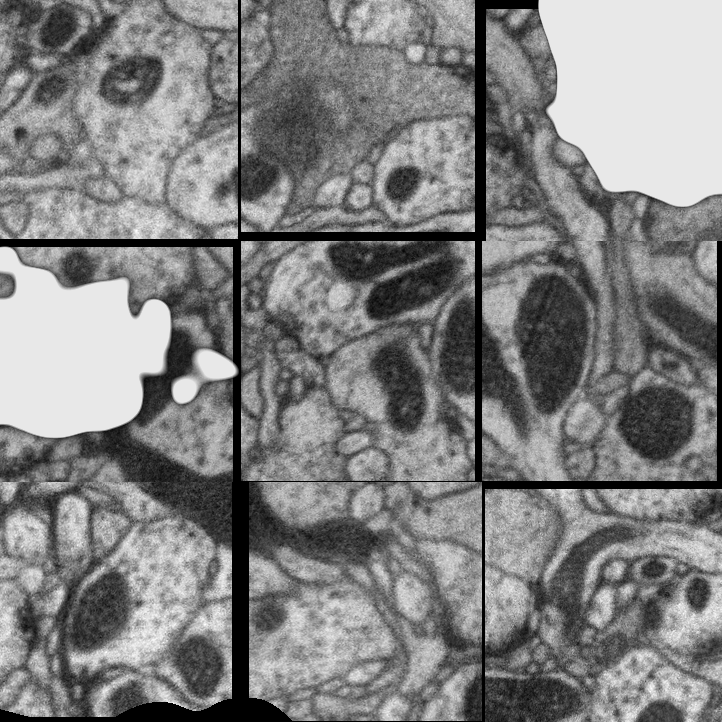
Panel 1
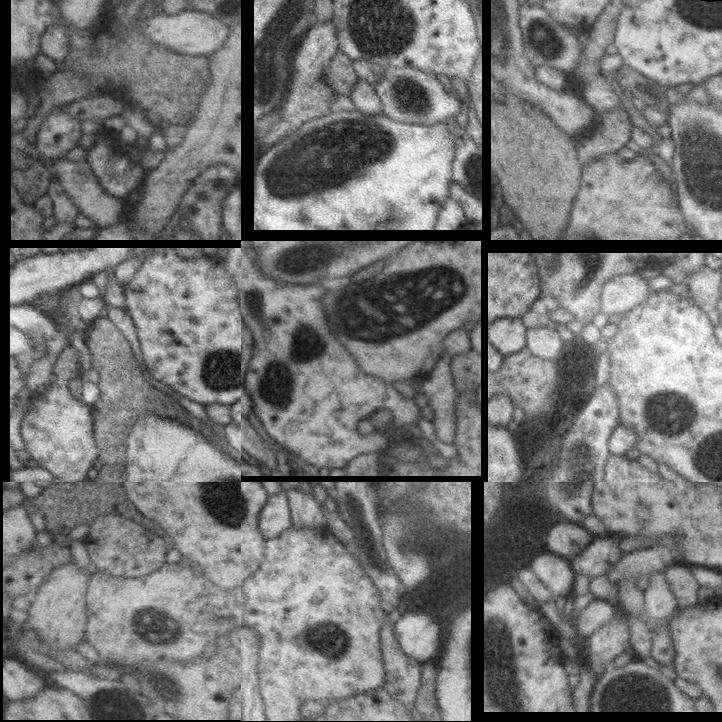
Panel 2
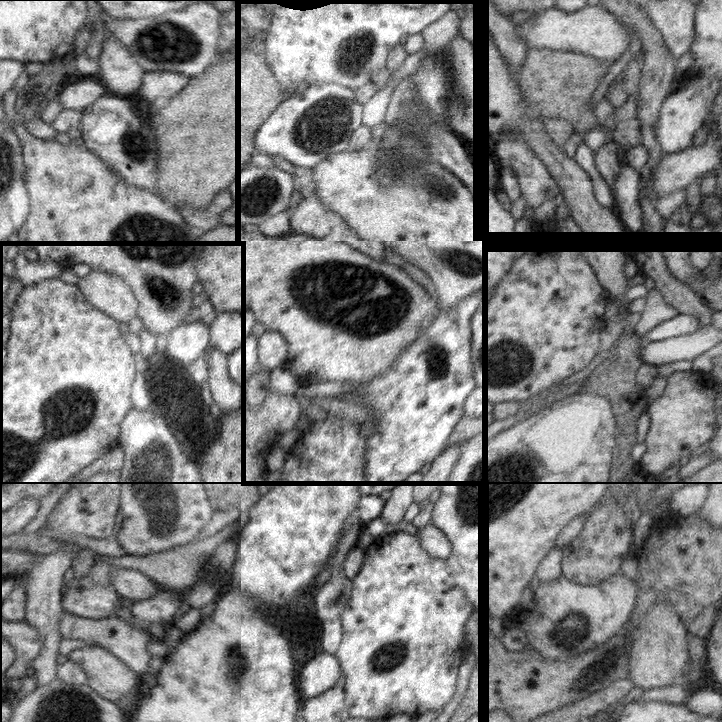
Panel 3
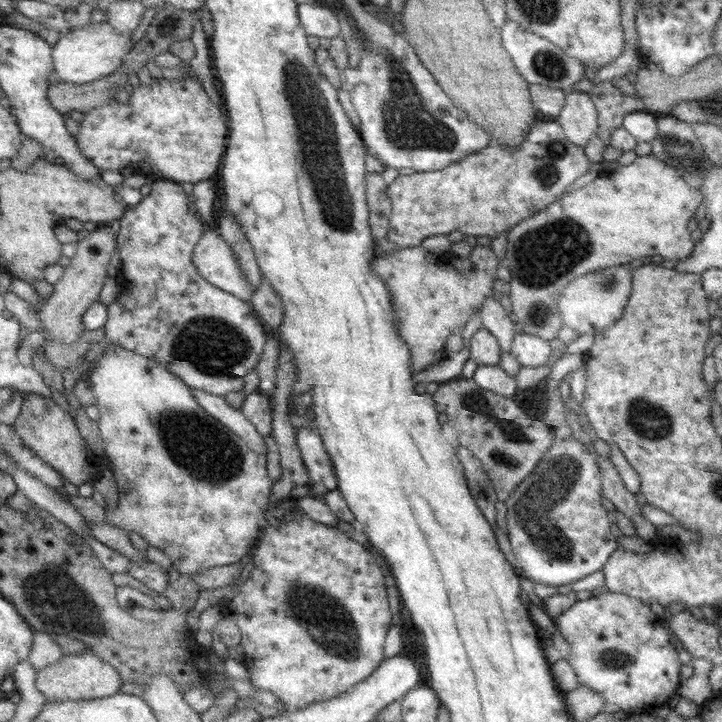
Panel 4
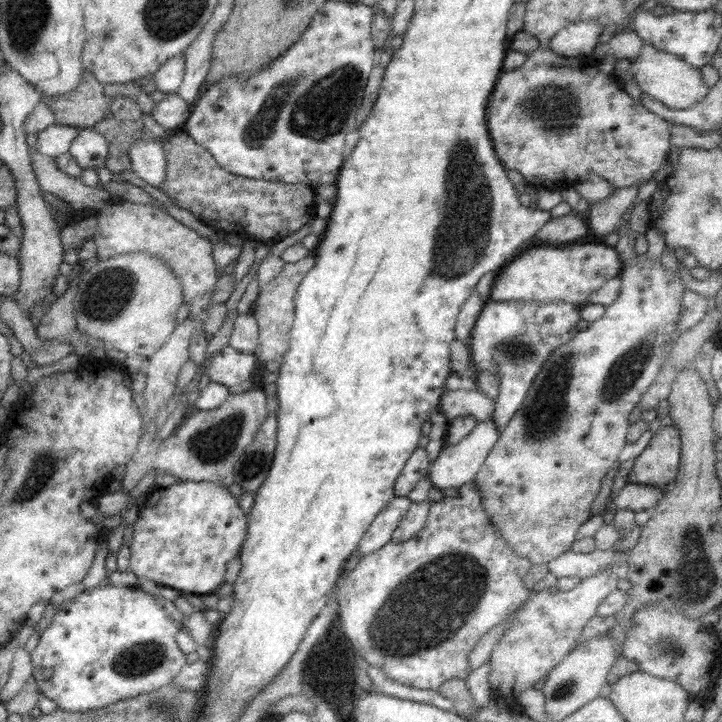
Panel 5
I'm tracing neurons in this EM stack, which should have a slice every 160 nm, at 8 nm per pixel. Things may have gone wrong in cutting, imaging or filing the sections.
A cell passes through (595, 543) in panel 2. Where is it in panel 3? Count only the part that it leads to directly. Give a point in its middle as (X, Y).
(131, 585)

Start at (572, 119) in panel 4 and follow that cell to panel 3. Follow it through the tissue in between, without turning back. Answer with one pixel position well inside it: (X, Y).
(121, 74)

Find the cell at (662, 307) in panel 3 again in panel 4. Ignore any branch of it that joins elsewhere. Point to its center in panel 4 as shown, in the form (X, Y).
(19, 238)

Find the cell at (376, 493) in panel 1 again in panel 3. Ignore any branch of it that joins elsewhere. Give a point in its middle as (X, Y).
(188, 341)

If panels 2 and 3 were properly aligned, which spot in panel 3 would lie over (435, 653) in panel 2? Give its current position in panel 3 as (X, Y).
(291, 682)

